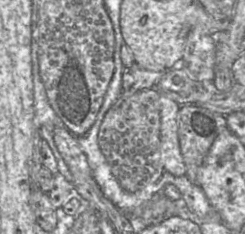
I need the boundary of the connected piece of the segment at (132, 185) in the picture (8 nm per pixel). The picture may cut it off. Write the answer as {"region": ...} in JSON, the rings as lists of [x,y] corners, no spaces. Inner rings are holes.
{"region":[[[157,88],[143,90],[131,96],[121,95],[105,114],[98,134],[100,150],[111,167],[120,186],[128,192],[136,192],[155,183],[164,172],[160,154],[160,93]]]}

